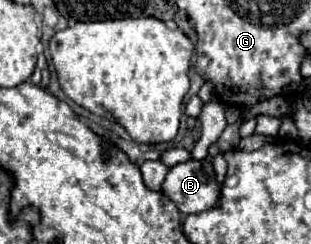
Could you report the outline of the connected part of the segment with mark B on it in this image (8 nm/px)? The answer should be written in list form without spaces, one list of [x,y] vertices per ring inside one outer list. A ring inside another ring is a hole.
[[[192,158],[172,166],[162,182],[162,192],[186,216],[214,208],[218,200],[218,184],[212,160]]]

